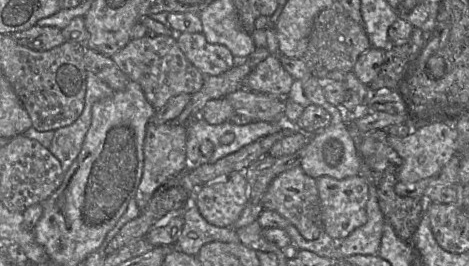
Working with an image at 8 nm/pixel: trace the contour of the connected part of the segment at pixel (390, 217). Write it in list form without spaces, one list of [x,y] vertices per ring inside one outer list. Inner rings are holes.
[[[390,165],[384,171],[374,171],[374,185],[385,220],[400,239],[409,242],[425,213],[426,201],[399,196],[395,192],[399,167]]]

